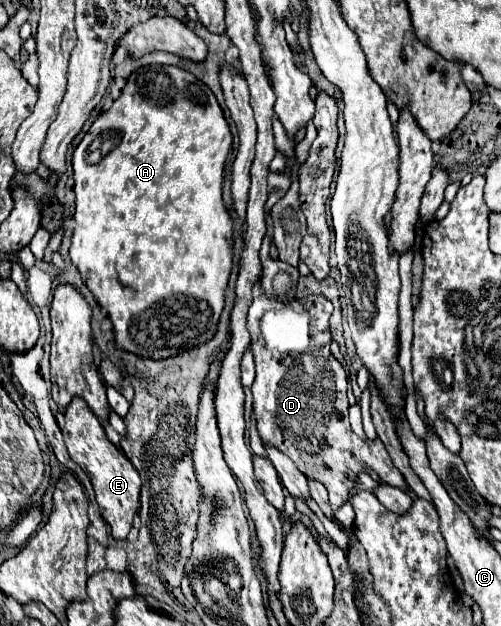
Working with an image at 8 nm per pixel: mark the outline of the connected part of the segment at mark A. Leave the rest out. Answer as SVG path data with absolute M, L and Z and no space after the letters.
M148 65L134 71L120 97L112 103L112 107L100 113L90 125L88 133L82 137L78 147L72 153L74 167L74 193L76 193L76 211L74 211L74 235L70 257L78 267L84 285L92 291L96 301L108 311L108 317L114 323L116 345L132 351L140 357L172 357L180 353L180 349L192 349L210 341L216 333L220 313L224 309L224 289L228 283L228 275L232 269L232 217L222 203L222 173L224 163L228 159L232 147L232 133L224 119L224 113L214 97L214 93L192 73L174 65Z

